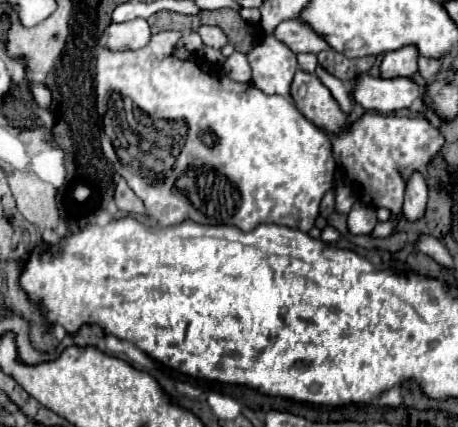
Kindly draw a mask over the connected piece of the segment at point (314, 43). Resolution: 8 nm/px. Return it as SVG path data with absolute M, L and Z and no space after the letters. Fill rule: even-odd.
M293 19L293 21L283 21L275 29L275 37L283 41L293 53L314 53L329 50L327 41L317 35L305 21Z

